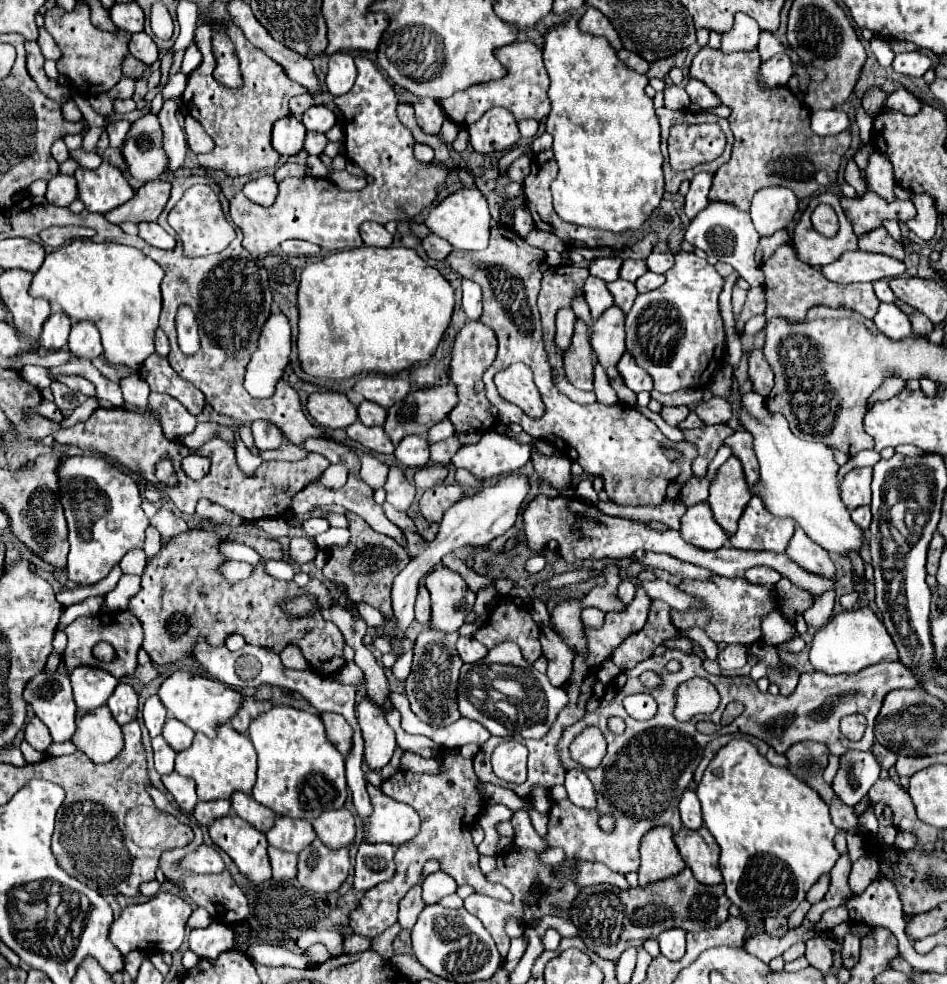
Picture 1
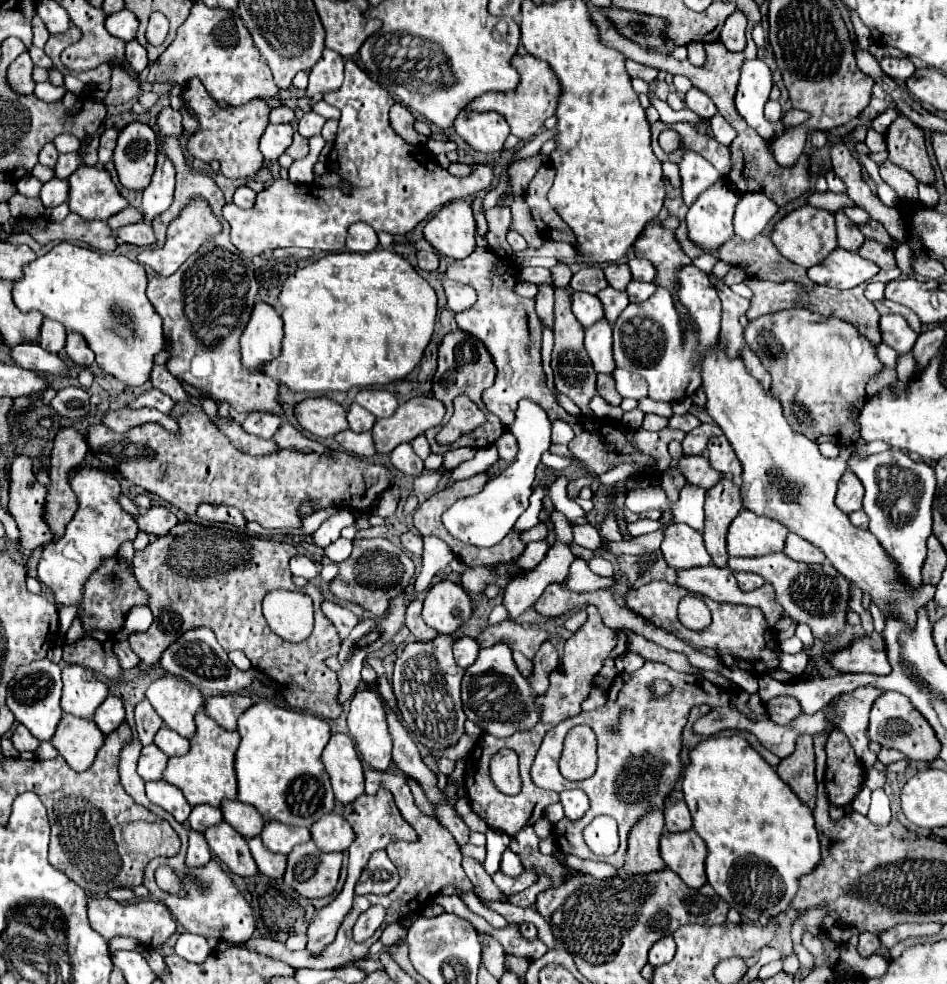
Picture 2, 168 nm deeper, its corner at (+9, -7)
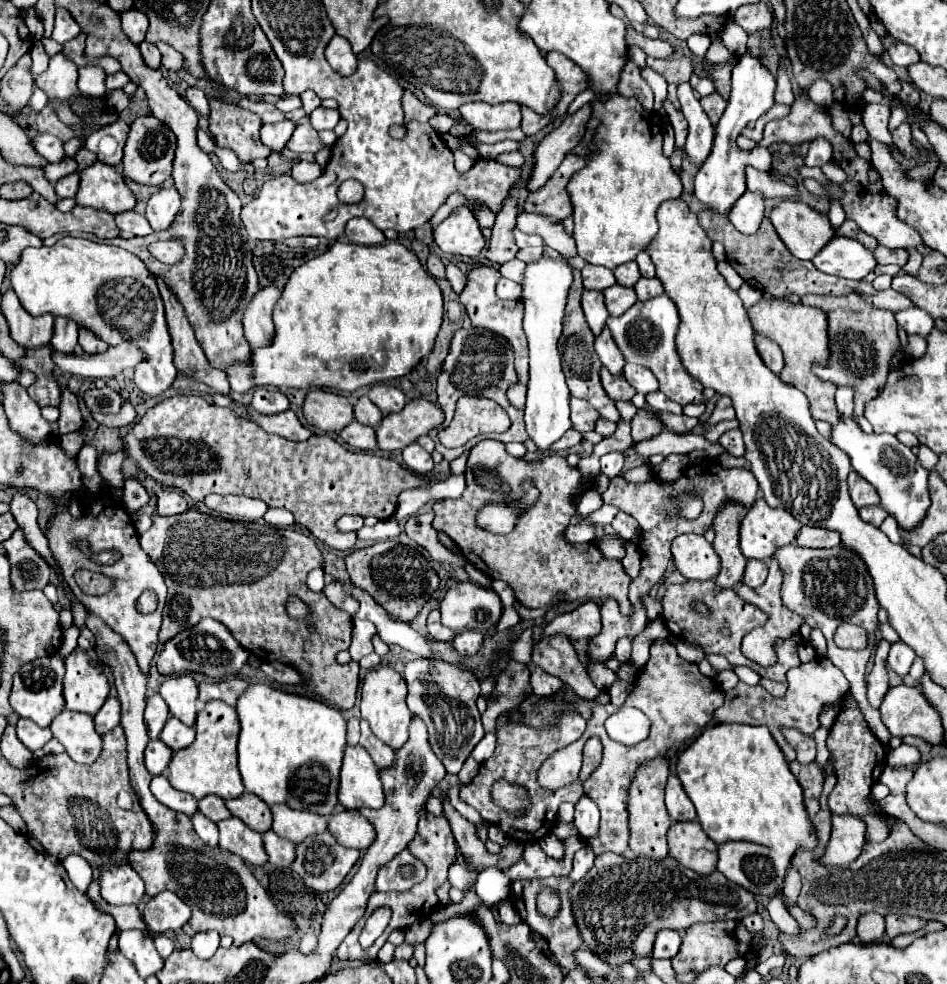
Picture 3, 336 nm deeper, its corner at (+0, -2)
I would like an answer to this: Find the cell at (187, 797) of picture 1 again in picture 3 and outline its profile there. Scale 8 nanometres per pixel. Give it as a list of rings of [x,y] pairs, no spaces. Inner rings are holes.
[[[163,774],[161,776],[153,776],[153,780],[151,780],[151,792],[153,792],[153,796],[161,804],[165,804],[167,808],[171,808],[175,812],[183,812],[187,816],[191,816],[193,812],[197,812],[197,800],[191,794],[175,790]]]

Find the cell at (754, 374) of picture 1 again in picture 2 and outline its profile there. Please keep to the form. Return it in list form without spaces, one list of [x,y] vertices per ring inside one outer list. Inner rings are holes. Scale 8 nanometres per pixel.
[[[744,347],[740,355],[742,355],[742,361],[744,361],[744,365],[746,365],[746,371],[748,371],[752,377],[756,377],[756,379],[762,383],[764,389],[770,389],[770,375],[768,375],[768,371],[764,369],[764,365],[760,363],[760,359],[758,359],[748,347]]]

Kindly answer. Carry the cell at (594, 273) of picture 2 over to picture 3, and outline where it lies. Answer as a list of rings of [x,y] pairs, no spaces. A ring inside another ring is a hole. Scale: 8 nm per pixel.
[[[587,264],[583,270],[583,288],[585,290],[605,290],[609,286],[615,284],[615,276],[609,268],[603,268],[603,266],[591,266]]]

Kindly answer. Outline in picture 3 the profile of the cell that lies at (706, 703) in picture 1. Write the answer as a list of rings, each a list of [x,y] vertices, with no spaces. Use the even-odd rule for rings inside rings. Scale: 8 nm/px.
[[[817,656],[815,660],[807,662],[807,664],[799,664],[797,668],[791,668],[787,672],[787,680],[789,680],[789,688],[787,688],[787,694],[783,698],[773,698],[761,684],[757,686],[749,686],[749,684],[743,684],[739,682],[733,690],[729,690],[725,694],[725,704],[715,712],[715,718],[719,722],[745,722],[745,724],[765,724],[773,738],[777,740],[779,748],[783,750],[787,762],[793,762],[795,760],[795,750],[787,744],[785,736],[781,734],[781,728],[787,726],[787,728],[797,728],[799,732],[803,732],[805,736],[811,736],[815,734],[815,726],[819,728],[819,712],[821,712],[821,706],[825,702],[839,702],[843,698],[843,694],[849,692],[849,684],[843,676],[843,672],[839,672],[839,668],[835,668],[827,658],[823,656]]]

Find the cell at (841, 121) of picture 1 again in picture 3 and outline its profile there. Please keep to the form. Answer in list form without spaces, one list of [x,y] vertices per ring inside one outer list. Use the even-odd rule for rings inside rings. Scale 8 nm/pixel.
[[[817,138],[815,142],[811,142],[809,152],[805,156],[805,166],[823,166],[831,160],[833,148],[825,138]]]

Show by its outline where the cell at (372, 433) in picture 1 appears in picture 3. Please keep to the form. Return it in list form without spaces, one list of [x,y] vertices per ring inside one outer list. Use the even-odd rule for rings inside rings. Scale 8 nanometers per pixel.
[[[353,420],[349,426],[345,426],[339,436],[355,450],[377,450],[375,430],[365,424],[359,424],[357,420]]]

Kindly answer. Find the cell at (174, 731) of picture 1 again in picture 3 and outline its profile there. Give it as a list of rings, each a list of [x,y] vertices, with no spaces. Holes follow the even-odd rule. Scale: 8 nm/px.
[[[171,716],[171,718],[165,722],[159,738],[161,738],[167,746],[169,746],[169,744],[185,744],[185,746],[169,746],[169,748],[187,748],[187,746],[195,740],[195,730],[193,730],[191,726],[185,726],[181,720],[175,720],[175,716]]]

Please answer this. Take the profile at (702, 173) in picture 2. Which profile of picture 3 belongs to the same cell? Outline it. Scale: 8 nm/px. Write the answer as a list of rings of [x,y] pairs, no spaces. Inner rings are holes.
[[[689,82],[677,86],[677,98],[681,102],[681,112],[689,122],[689,136],[685,144],[685,152],[693,164],[703,164],[713,146],[713,124],[703,112],[693,88]]]

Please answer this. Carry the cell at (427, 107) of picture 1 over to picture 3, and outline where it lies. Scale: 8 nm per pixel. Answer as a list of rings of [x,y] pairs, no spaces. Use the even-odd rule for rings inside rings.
[[[439,114],[429,124],[431,124],[431,128],[435,128],[437,134],[443,134],[443,132],[447,132],[455,124],[455,118],[449,116],[449,114]]]

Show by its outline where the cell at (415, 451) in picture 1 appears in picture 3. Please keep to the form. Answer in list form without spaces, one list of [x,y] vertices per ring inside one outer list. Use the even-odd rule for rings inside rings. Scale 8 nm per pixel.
[[[417,442],[403,448],[403,462],[415,474],[431,474],[435,468],[431,454],[427,450],[423,450]]]

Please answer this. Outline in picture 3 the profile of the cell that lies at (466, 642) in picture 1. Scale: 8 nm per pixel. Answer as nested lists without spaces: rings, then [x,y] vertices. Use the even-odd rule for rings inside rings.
[[[467,630],[467,632],[461,632],[461,634],[455,636],[453,646],[455,646],[455,650],[457,650],[461,656],[473,656],[473,654],[479,652],[481,642],[483,642],[483,634],[481,634],[481,632]]]

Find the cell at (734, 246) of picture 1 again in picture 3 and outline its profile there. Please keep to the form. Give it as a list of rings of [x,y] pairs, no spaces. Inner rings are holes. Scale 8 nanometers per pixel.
[[[745,54],[739,64],[733,68],[731,76],[731,96],[729,104],[715,128],[715,142],[711,148],[711,156],[701,164],[697,176],[695,176],[695,198],[707,204],[709,208],[727,214],[731,206],[737,202],[737,198],[747,190],[745,184],[745,168],[753,166],[757,170],[769,170],[773,154],[765,147],[755,147],[750,151],[741,150],[737,146],[737,136],[745,128],[747,122],[757,120],[773,106],[773,92],[775,92],[775,78],[771,72],[759,64],[759,60],[751,54]]]

